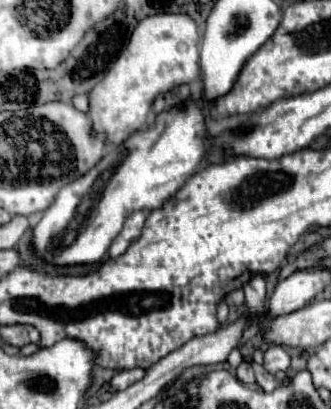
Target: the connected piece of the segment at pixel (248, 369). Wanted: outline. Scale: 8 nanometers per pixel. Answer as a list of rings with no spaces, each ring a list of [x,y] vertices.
[[[241,362],[239,368],[237,368],[237,378],[243,382],[243,384],[255,384],[255,372],[253,372],[253,364],[251,362]]]

